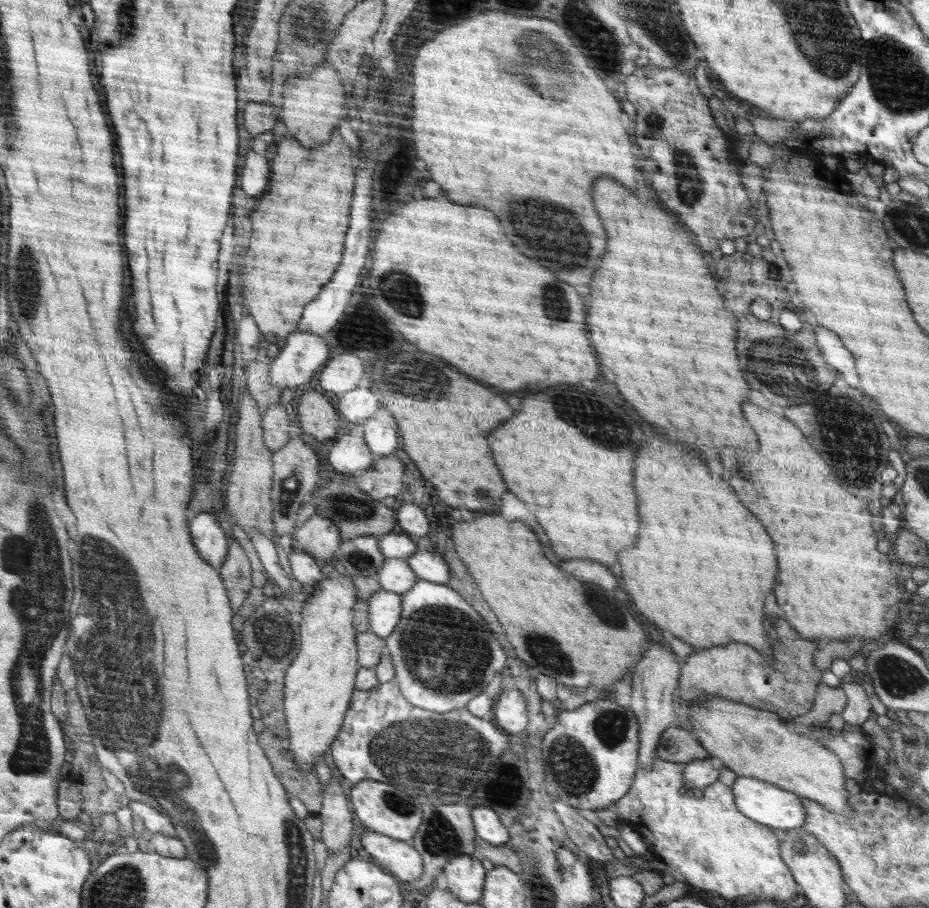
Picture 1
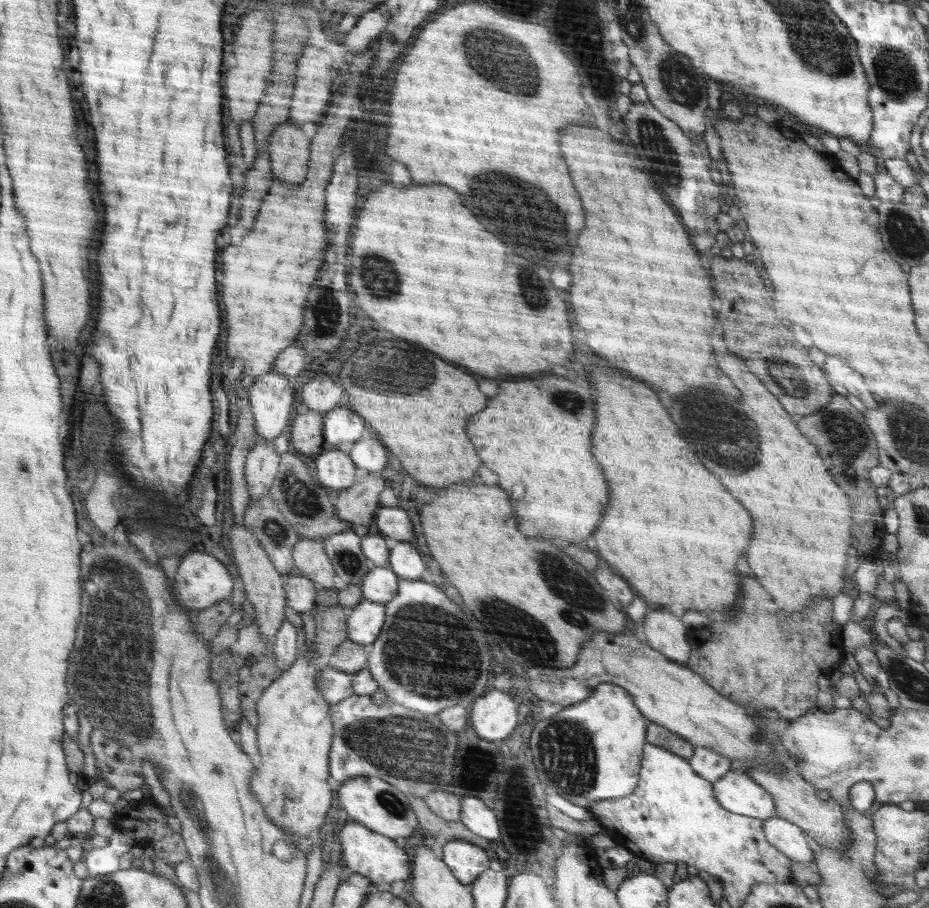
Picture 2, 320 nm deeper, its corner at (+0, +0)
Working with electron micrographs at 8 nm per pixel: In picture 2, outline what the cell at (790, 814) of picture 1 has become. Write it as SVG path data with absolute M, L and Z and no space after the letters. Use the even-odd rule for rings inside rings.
M728 771L712 783L718 804L734 814L766 820L775 816L770 795L746 773Z

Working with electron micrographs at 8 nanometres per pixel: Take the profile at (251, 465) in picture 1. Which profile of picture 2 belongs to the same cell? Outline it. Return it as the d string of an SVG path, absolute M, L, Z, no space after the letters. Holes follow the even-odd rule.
M234 523L231 525L230 540L234 554L234 562L238 567L246 598L254 606L255 615L248 618L249 623L257 624L259 634L264 641L274 642L276 634L281 628L284 620L284 608L287 602L285 590L282 590L282 577L274 568L273 562L268 558L266 552L259 543L259 540L248 531L244 525L238 527Z

